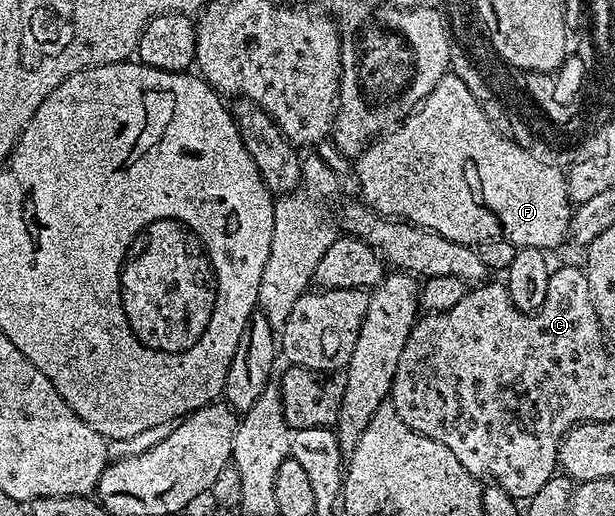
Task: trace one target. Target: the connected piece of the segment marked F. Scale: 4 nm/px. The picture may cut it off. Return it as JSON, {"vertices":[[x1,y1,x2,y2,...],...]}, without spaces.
{"vertices":[[448,74,441,78,441,82,437,82,437,86,433,86,433,90,424,98,423,103,410,116,404,118,399,127,383,133,378,140,372,140,365,151,359,153,353,164,353,176,359,179,360,194,358,193,358,195,362,198,362,201,382,216,396,220,406,220,409,224,415,224,418,228,428,228,429,231,441,234,453,242,461,242,472,246,481,243,485,239,483,220,491,219,499,227,496,229,502,236,510,244,515,245,516,248,552,250,551,248,557,247,563,239,565,241,568,239,573,213,573,201,568,192,568,182,564,169,555,167,554,163,537,162,528,150,515,144,510,135,496,130,491,124,490,118,481,110,477,98,473,98,473,94,469,94,469,86,465,86,465,82,461,82,461,78,457,78,454,74]]}

